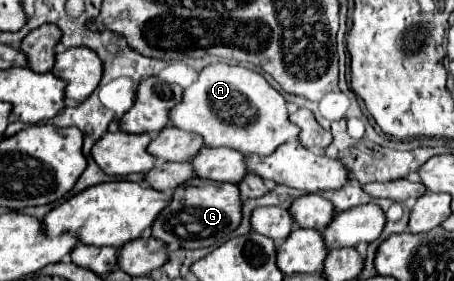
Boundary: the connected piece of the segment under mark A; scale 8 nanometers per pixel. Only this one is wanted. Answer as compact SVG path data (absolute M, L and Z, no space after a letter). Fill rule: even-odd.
M213 63L199 71L197 81L183 91L183 101L171 109L169 123L199 133L207 147L231 147L245 155L271 155L279 145L299 135L299 127L289 121L283 95L263 75L227 63Z

